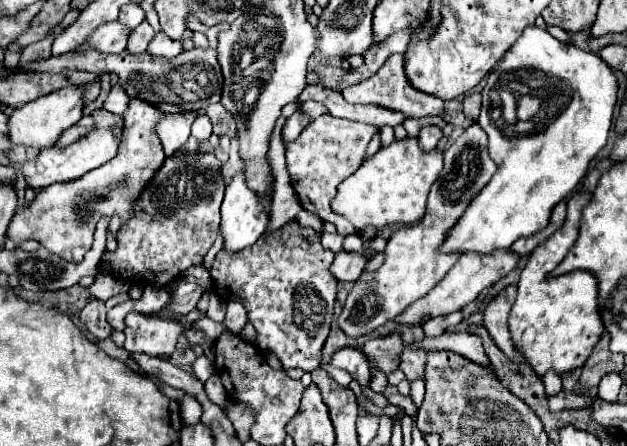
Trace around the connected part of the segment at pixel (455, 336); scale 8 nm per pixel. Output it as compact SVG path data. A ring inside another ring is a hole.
M455 330L455 332L447 332L447 334L441 334L437 338L423 338L421 342L413 342L409 344L407 348L419 348L419 350L451 350L455 354L461 354L463 358L469 358L473 360L475 364L481 364L483 368L489 368L491 366L487 364L487 358L485 358L485 350L481 346L481 340L477 334L471 334L467 330Z

